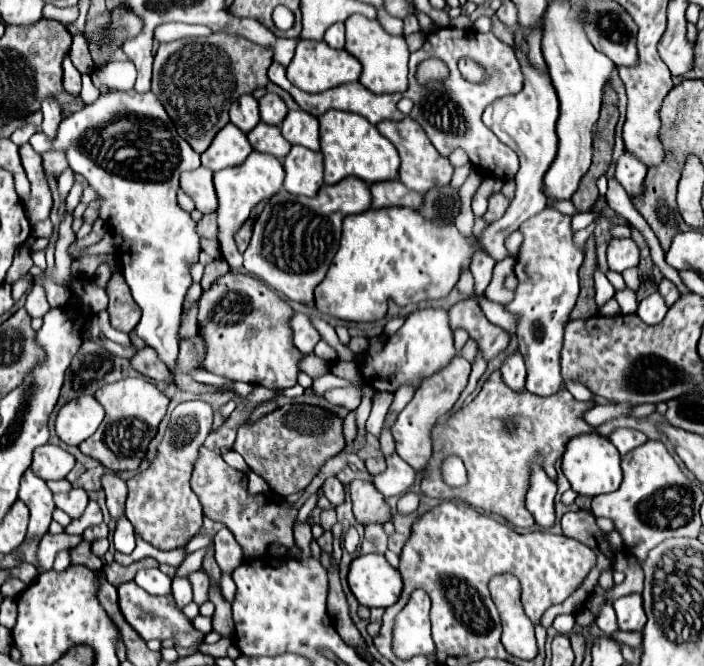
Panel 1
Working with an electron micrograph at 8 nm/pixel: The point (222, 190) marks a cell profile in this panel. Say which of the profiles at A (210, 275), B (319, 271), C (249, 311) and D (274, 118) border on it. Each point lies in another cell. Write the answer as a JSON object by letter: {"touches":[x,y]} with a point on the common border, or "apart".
{"A":{"touches":[226,262]},"B":{"touches":[242,262]},"C":{"touches":[234,271]},"D":"apart"}

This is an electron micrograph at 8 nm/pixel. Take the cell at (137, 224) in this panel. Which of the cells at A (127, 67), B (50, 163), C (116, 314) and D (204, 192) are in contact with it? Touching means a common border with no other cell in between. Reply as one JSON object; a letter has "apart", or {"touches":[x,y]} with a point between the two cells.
{"A":{"touches":[117,89]},"B":{"touches":[63,153]},"C":{"touches":[132,298]},"D":{"touches":[186,171]}}

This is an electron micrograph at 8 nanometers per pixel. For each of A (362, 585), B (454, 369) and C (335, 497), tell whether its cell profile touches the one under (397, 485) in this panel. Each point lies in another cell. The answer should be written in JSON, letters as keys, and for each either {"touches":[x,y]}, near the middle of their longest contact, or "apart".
{"A":"apart","B":{"touches":[405,461]},"C":"apart"}

